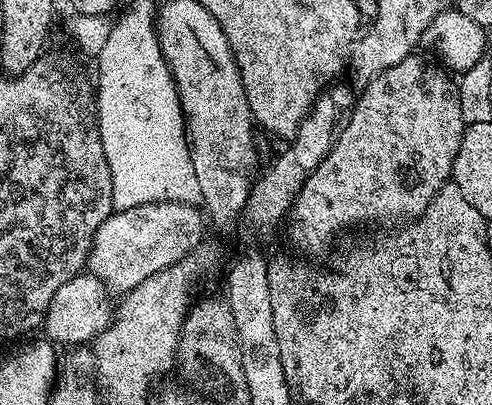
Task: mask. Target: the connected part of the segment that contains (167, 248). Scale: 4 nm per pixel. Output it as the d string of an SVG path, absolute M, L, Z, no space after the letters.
M185 201L145 203L109 215L94 234L88 260L89 274L101 281L107 292L131 291L140 281L180 261L203 242L202 219L204 223L203 212Z

